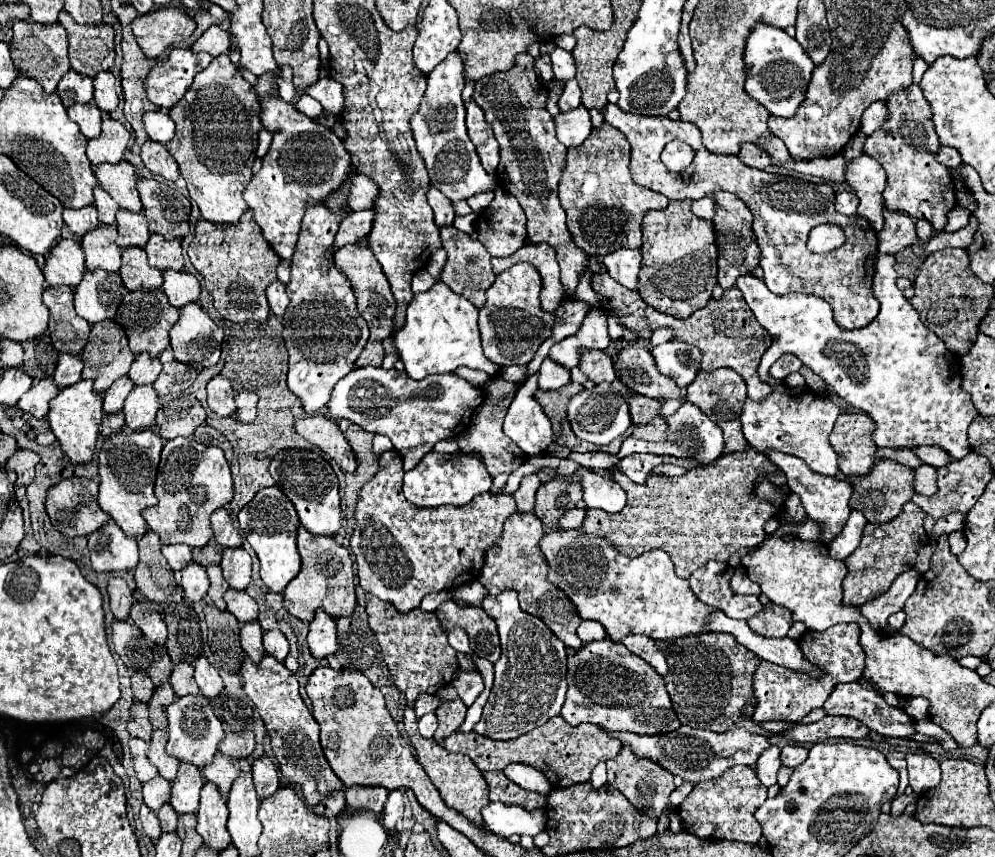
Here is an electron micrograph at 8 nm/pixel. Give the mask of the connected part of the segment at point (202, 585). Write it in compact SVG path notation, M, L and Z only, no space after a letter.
M189 563L189 567L181 571L181 587L189 601L201 601L209 589L209 577L205 573L205 567Z

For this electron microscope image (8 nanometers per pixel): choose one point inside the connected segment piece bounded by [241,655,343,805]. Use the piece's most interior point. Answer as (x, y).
(294, 733)

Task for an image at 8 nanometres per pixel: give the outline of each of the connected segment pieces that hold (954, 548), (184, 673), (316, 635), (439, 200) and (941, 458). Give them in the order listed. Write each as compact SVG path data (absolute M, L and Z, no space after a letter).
M955 531L949 535L949 545L951 545L951 553L959 555L965 549L965 535L963 531Z
M177 663L177 665L173 665L169 683L173 685L173 691L179 697L189 695L189 693L199 693L199 687L197 687L197 683L193 679L193 667L189 663Z
M317 609L315 619L309 623L307 643L311 655L315 659L325 659L327 655L337 651L337 633L335 633L335 619L325 611Z
M435 187L429 189L427 193L427 199L429 199L429 205L435 213L435 221L437 221L437 227L445 227L445 225L453 225L453 219L455 219L455 213L453 213L453 207L451 207L451 201L441 193L437 191Z
M913 447L915 455L921 459L921 463L931 465L931 467L943 467L949 463L949 455L941 451L939 447Z

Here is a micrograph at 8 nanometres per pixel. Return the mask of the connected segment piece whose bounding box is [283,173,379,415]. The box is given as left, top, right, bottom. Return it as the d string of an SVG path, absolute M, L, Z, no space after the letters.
M353 173L341 183L339 189L343 187L349 187L345 211L333 213L325 201L307 203L299 241L291 259L291 279L287 283L289 305L283 315L283 339L289 351L287 385L291 393L301 399L303 409L309 415L329 403L333 387L355 367L355 359L361 355L369 339L369 327L355 307L355 295L347 275L343 275L333 259L325 257L325 253L331 251L341 221L353 211L371 209L379 189L369 177L365 179L365 175Z

